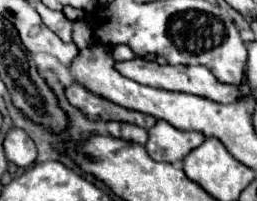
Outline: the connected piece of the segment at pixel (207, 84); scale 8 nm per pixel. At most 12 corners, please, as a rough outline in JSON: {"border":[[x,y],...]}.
{"border":[[143,57],[115,69],[137,83],[233,103],[241,85],[207,67],[159,65]]}

